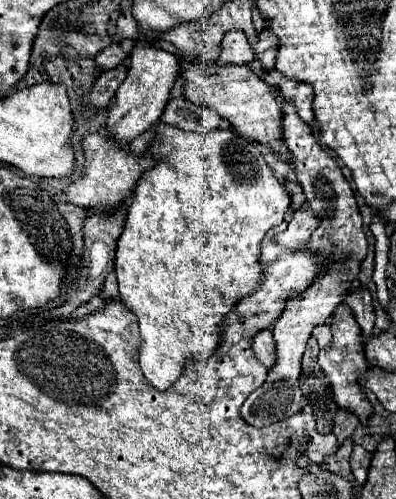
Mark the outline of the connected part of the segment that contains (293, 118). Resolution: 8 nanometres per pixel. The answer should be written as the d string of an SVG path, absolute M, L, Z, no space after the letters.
M286 99L282 101L282 139L286 141L292 153L292 167L298 183L304 187L308 205L322 219L320 227L312 233L308 243L314 245L318 253L326 253L326 257L336 261L334 265L330 265L330 273L326 273L322 281L316 281L310 289L306 289L306 293L302 293L302 297L294 297L294 301L286 303L286 313L282 313L282 317L274 325L272 333L276 333L274 339L276 339L278 361L274 369L270 369L264 385L258 387L240 407L240 417L254 427L266 427L270 423L284 421L286 417L302 409L300 403L304 395L300 391L298 377L300 377L300 361L306 351L306 343L312 335L312 329L316 325L324 325L326 319L334 313L334 309L350 293L352 281L360 273L360 259L366 257L366 247L368 247L366 235L362 231L362 215L358 211L350 183L342 175L342 169L338 167L338 163L320 147L312 127L298 117L296 107Z

